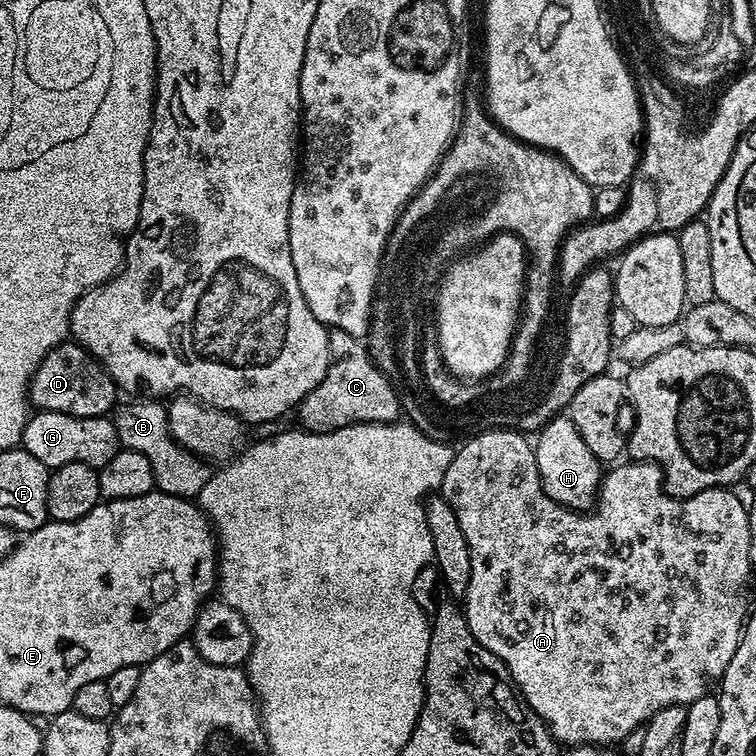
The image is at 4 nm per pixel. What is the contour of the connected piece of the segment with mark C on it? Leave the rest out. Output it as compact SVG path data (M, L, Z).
M335 330L328 333L330 363L322 382L300 401L299 427L305 432L333 432L349 428L351 424L394 424L402 416L402 396L396 393L397 385L374 366L365 341Z

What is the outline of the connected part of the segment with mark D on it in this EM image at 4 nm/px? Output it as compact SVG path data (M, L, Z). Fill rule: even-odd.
M75 342L54 346L34 370L30 385L30 404L42 412L71 416L108 416L117 407L118 389L101 364Z

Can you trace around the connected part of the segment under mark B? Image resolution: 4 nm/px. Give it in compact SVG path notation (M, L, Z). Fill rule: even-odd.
M156 400L130 402L132 403L124 406L119 405L112 418L121 447L125 451L140 453L149 459L157 491L184 499L199 497L211 476L211 467L201 457L185 451L173 439L169 433L167 409L163 403Z

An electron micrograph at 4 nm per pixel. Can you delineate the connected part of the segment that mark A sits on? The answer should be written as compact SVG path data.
M493 428L480 432L476 436L469 437L453 451L450 466L444 468L444 477L440 485L438 485L439 495L444 497L444 501L448 503L450 510L454 510L454 518L458 518L458 526L462 526L462 534L466 534L466 546L470 546L470 582L468 583L468 589L464 591L462 597L464 617L468 623L470 634L474 634L474 638L478 643L486 646L486 650L490 650L490 654L494 654L504 663L506 670L516 684L516 688L520 691L520 695L532 707L534 714L538 714L538 718L542 718L542 722L550 729L552 737L556 739L557 745L560 746L579 746L581 744L616 746L619 740L626 739L636 727L639 729L641 726L647 725L649 718L654 714L658 714L658 710L666 710L666 706L678 706L679 704L687 706L698 698L709 695L713 691L714 686L719 685L721 678L724 677L726 666L730 666L730 658L734 658L734 650L738 650L738 642L744 636L744 625L750 611L750 605L748 605L748 575L754 572L754 566L750 562L750 522L748 521L748 509L745 501L740 501L732 493L733 489L731 487L702 490L698 494L683 498L670 496L664 490L664 471L658 465L647 462L624 463L617 463L615 466L609 467L612 468L609 472L607 469L603 473L600 491L596 494L594 507L591 510L576 512L573 508L564 508L558 502L554 502L544 492L544 487L538 474L538 466L536 465L536 450L530 443L529 437L521 434L519 431Z

